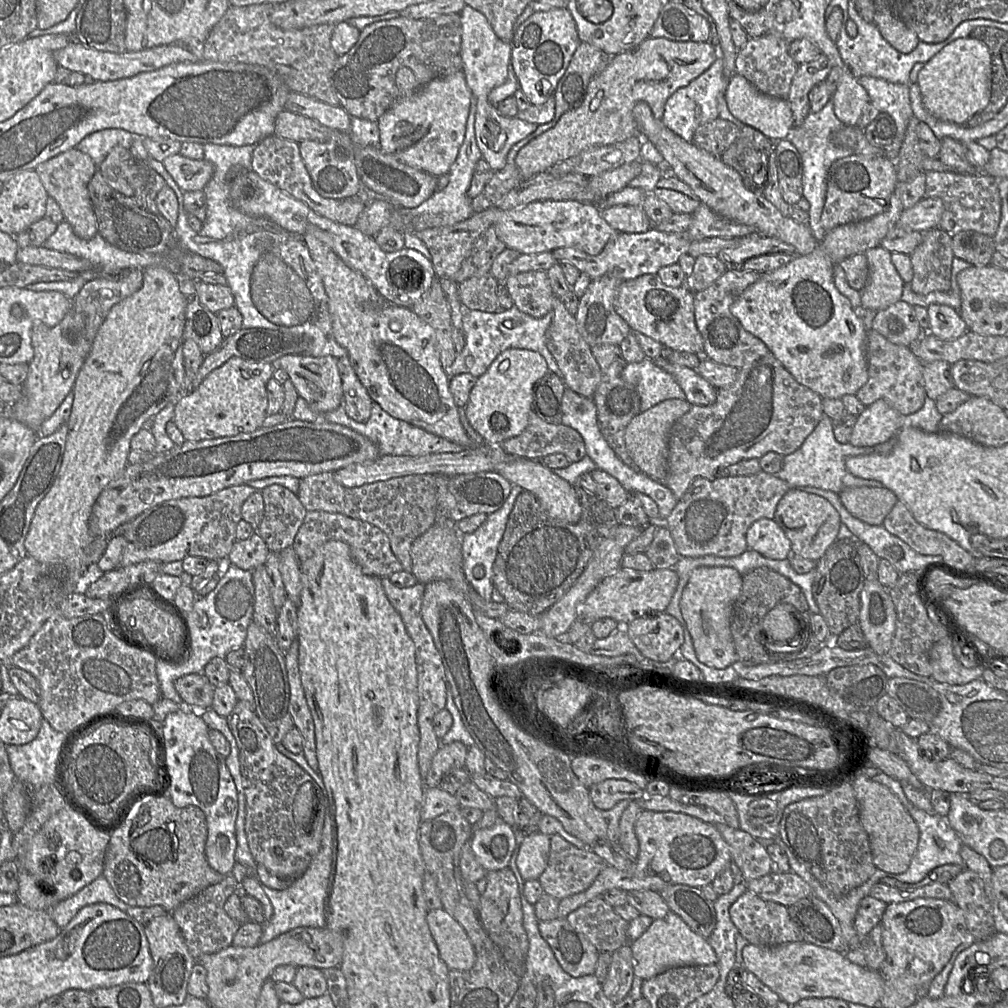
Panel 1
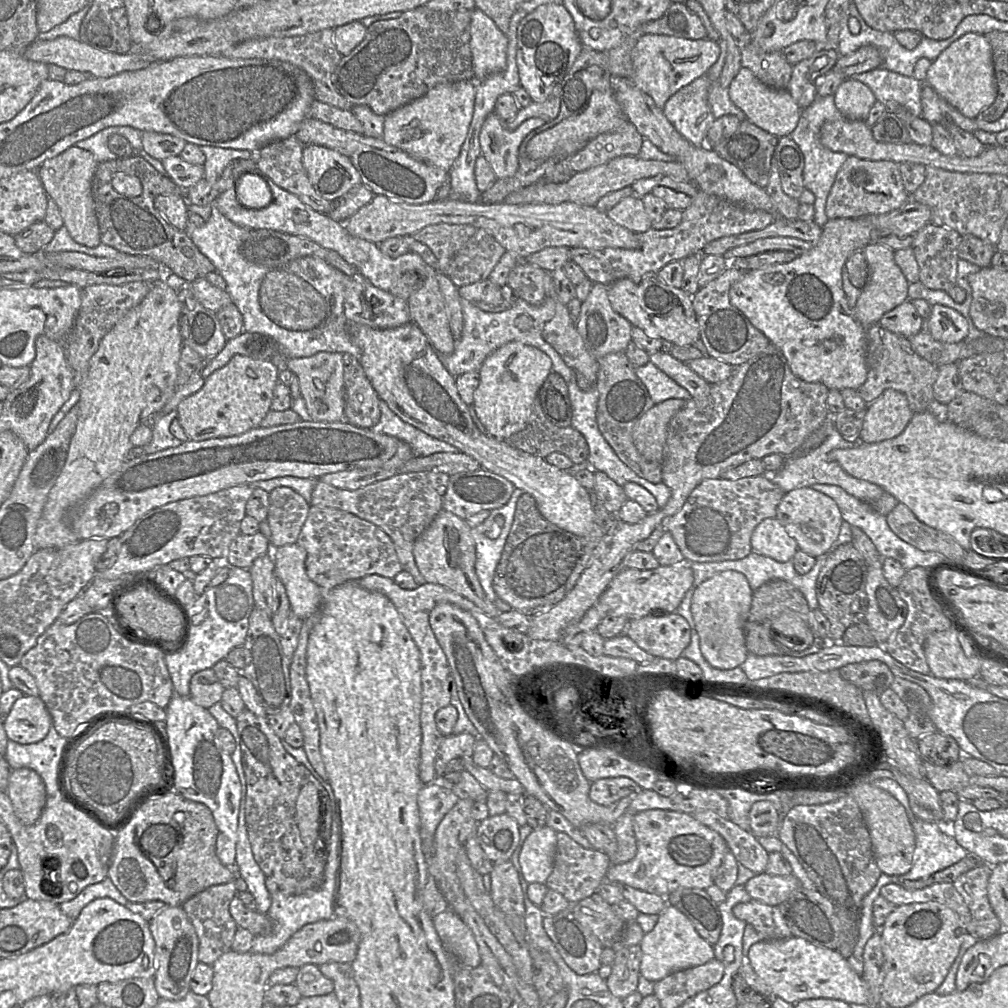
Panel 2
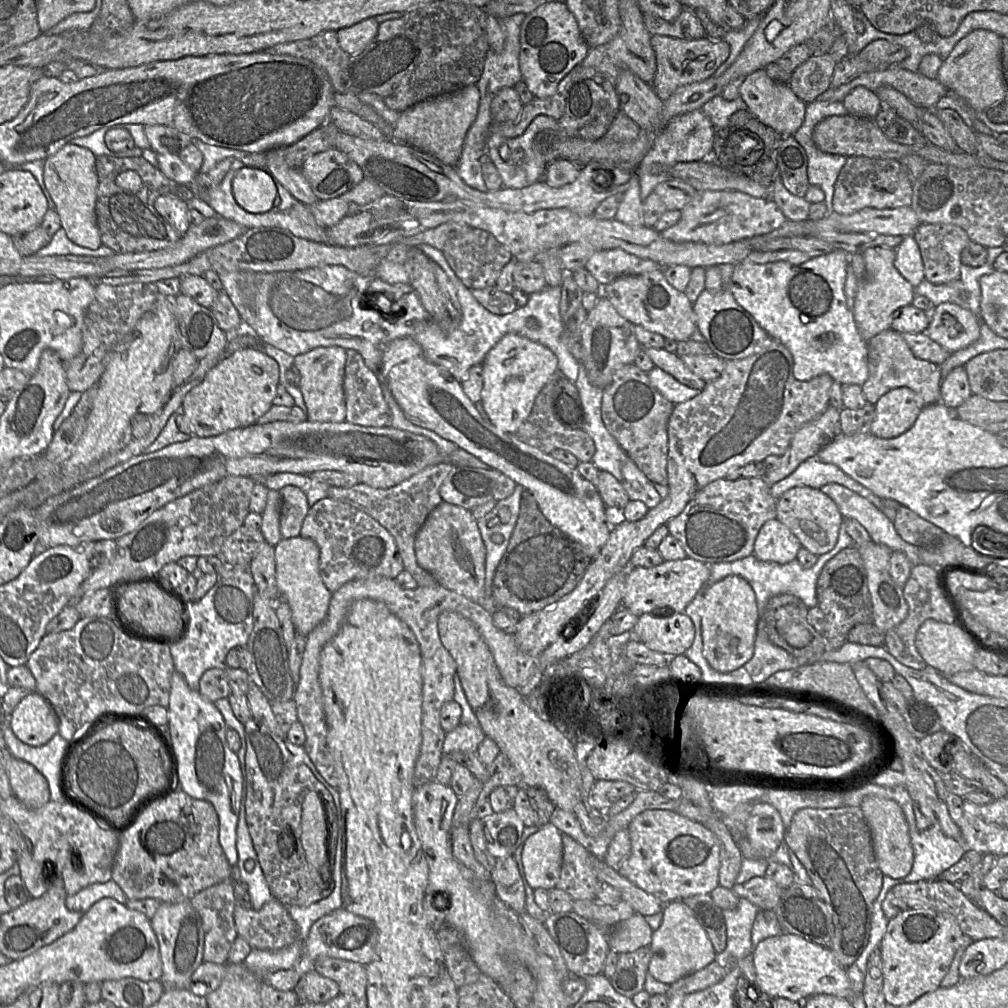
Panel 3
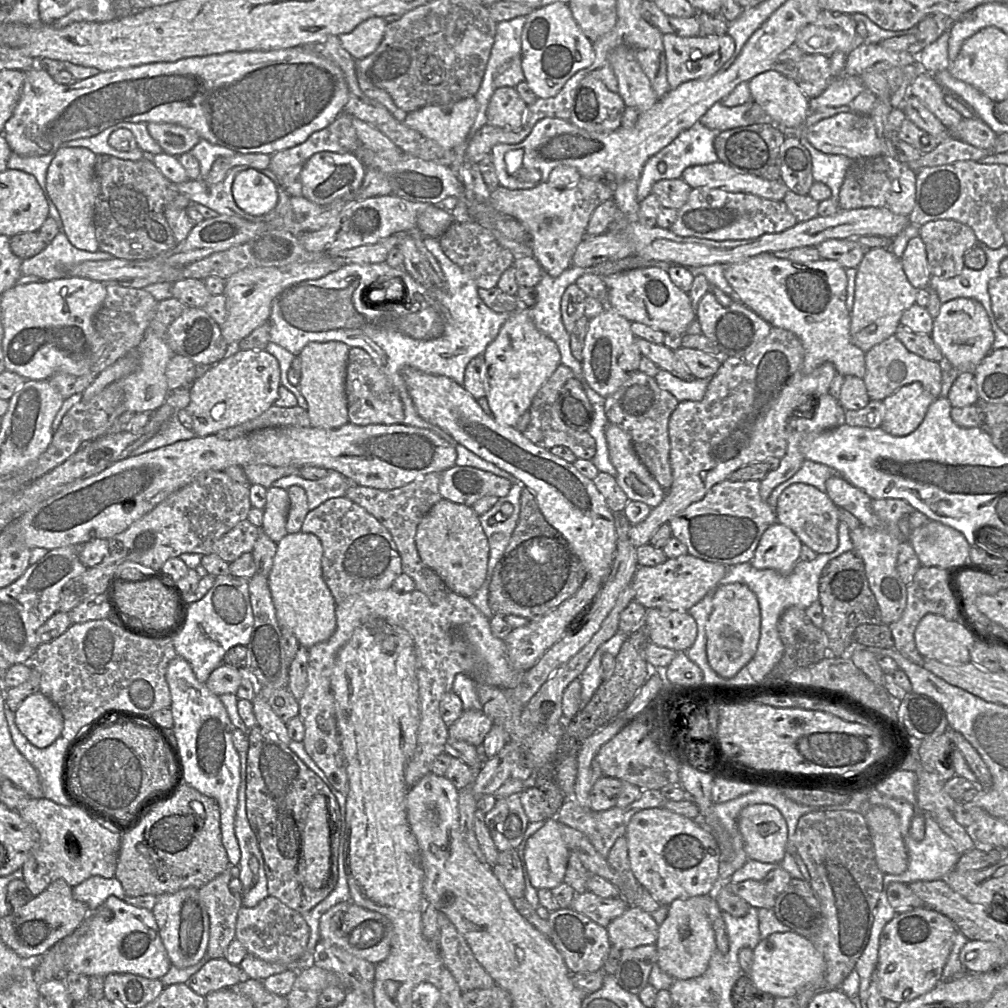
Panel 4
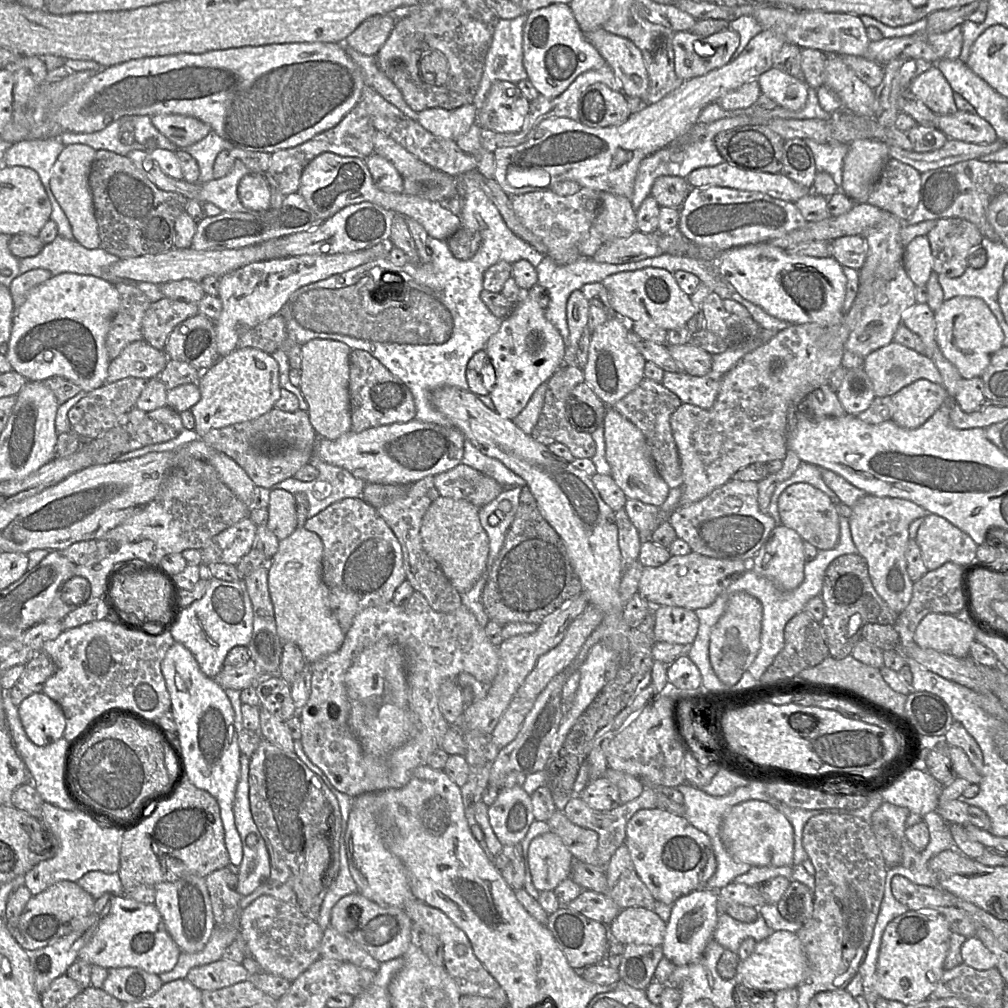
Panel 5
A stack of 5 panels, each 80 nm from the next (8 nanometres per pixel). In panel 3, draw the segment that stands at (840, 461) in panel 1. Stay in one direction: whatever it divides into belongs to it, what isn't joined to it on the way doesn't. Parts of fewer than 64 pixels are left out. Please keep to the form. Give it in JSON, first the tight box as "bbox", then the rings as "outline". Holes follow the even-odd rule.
{"bbox":[771,455,883,511],"outline":[[[817,455],[809,457],[789,476],[771,485],[771,494],[774,498],[779,499],[783,493],[797,486],[820,489],[829,483],[845,486],[869,500],[882,511],[883,499],[844,473],[838,466],[820,461]]]}

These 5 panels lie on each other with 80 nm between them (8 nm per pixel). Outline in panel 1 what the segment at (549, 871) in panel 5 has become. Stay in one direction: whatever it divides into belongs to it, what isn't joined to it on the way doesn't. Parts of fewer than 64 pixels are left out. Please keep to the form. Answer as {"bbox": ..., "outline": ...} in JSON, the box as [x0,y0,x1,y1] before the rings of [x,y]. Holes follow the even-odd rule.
{"bbox":[516,832,550,881],"outline":[[[541,832],[525,836],[516,859],[524,881],[538,880],[547,866],[549,850],[550,836]]]}

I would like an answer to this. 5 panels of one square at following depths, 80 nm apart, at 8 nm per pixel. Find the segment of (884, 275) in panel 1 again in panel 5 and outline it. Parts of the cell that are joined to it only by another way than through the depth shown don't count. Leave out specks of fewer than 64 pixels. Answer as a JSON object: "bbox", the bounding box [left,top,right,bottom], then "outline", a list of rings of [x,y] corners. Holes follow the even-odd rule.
{"bbox":[845,267,916,357],"outline":[[[904,267],[899,269],[895,278],[889,281],[865,306],[861,317],[850,332],[845,343],[845,350],[861,357],[888,345],[894,339],[897,328],[902,324],[905,315],[916,304],[916,285],[908,277]]]}

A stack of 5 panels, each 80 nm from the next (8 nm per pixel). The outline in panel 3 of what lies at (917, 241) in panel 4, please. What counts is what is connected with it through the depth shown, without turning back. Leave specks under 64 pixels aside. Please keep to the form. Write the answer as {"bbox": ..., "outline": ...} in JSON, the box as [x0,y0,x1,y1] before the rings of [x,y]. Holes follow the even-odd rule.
{"bbox":[894,235,924,288],"outline":[[[913,235],[905,236],[895,249],[894,265],[914,288],[924,280],[923,260]]]}

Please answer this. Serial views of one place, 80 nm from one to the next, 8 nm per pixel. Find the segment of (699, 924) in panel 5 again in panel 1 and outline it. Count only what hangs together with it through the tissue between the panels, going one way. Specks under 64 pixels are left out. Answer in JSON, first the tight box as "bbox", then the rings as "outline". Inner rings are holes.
{"bbox":[630,911,717,980],"outline":[[[671,911],[664,918],[653,920],[648,929],[636,940],[630,942],[630,945],[634,976],[643,980],[673,967],[704,966],[717,963],[717,956],[709,942],[693,932],[678,915]]]}

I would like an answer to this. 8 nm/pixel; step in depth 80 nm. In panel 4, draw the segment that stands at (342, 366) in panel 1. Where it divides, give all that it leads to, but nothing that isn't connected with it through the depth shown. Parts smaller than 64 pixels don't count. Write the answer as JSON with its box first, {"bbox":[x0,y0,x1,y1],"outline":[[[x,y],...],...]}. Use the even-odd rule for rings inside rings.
{"bbox":[345,348,404,426],"outline":[[[350,348],[349,350],[346,365],[345,395],[348,423],[358,426],[403,423],[404,407],[398,392],[370,355],[361,348]]]}

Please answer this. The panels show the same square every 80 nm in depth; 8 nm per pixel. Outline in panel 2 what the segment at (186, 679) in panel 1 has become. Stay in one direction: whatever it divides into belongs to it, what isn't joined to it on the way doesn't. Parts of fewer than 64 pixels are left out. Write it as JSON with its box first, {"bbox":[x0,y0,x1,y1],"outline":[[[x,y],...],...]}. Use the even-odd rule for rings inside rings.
{"bbox":[189,668,225,709],"outline":[[[209,668],[192,676],[189,697],[195,704],[208,709],[220,702],[225,689],[213,669]]]}

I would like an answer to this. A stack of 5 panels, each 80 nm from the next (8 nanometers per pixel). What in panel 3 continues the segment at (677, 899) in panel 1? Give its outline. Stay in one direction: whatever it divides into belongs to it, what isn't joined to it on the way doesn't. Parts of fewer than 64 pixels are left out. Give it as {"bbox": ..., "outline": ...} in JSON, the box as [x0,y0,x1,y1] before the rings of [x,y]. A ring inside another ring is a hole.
{"bbox":[681,894,727,953],"outline":[[[696,894],[681,899],[705,930],[716,953],[723,952],[727,944],[726,924],[722,910],[710,894]]]}

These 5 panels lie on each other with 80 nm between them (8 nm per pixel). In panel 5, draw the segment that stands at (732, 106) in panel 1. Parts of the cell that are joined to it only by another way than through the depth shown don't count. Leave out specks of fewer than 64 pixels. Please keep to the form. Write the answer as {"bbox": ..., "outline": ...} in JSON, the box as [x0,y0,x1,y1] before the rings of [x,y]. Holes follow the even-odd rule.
{"bbox":[756,68,809,111],"outline":[[[771,68],[756,80],[761,94],[780,107],[798,111],[806,103],[809,87],[802,78],[796,78],[779,69]]]}

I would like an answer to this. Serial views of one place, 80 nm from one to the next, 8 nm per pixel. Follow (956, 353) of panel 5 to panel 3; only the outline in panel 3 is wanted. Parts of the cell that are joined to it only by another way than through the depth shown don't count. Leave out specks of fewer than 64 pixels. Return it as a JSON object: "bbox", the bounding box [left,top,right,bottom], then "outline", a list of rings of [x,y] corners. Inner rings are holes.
{"bbox":[926,302,980,354],"outline":[[[943,302],[935,307],[926,333],[952,354],[978,340],[980,319],[958,304]]]}

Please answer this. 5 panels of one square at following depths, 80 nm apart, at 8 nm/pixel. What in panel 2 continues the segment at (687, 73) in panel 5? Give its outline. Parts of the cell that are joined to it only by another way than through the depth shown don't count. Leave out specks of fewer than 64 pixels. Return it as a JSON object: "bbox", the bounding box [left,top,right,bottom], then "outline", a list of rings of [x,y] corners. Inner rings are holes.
{"bbox":[628,34,721,109],"outline":[[[642,34],[632,50],[633,73],[628,78],[651,96],[656,106],[663,109],[668,99],[682,87],[706,75],[721,53],[719,41],[710,38],[686,39],[668,35]]]}

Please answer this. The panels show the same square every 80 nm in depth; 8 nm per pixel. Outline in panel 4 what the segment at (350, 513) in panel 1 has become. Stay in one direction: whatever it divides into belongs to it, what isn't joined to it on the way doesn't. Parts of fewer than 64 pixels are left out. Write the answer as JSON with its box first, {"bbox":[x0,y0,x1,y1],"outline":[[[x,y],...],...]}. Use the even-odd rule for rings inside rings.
{"bbox":[344,472,451,604],"outline":[[[431,472],[403,487],[392,490],[379,490],[352,485],[348,488],[344,496],[364,508],[389,531],[400,555],[403,573],[412,578],[416,590],[423,592],[434,604],[444,600],[451,590],[449,590],[444,581],[421,560],[416,547],[416,533],[418,525],[424,516],[433,505],[442,499],[439,492],[441,475],[442,472]]]}

